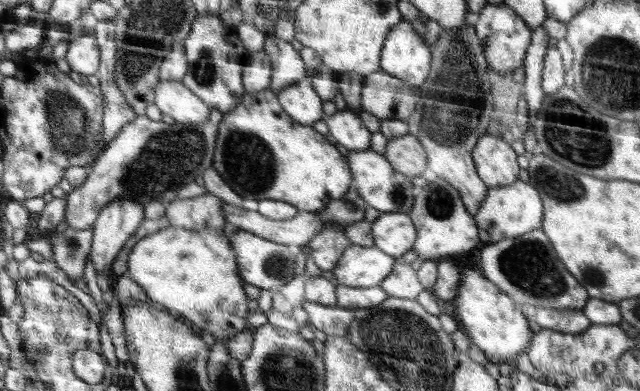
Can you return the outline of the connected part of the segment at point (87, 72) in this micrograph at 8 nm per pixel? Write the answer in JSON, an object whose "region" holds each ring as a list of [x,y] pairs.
{"region":[[[88,34],[70,41],[65,60],[72,72],[87,77],[97,74],[100,65],[100,49],[94,36]]]}

